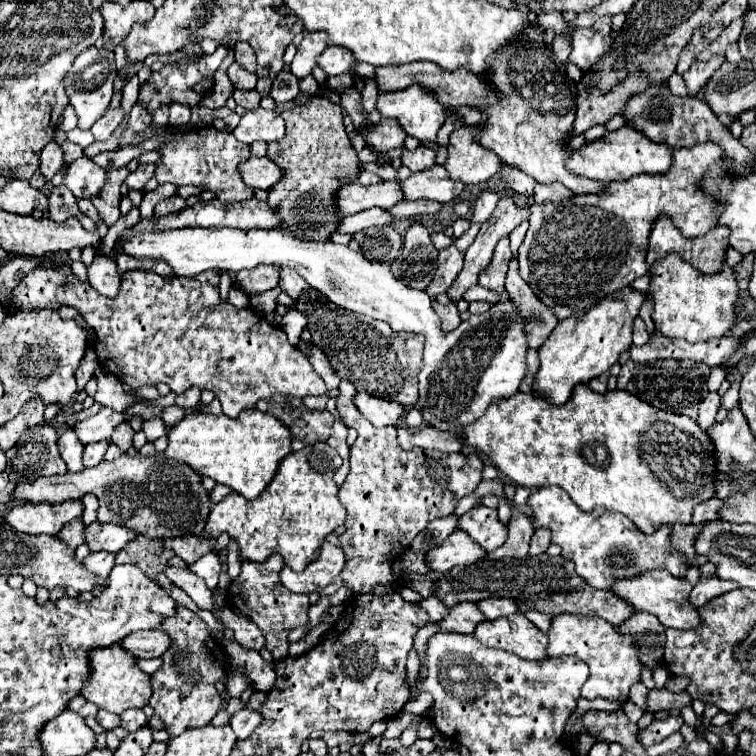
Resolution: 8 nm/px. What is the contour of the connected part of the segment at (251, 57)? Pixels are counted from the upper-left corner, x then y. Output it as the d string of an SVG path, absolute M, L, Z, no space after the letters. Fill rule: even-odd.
M238 41L234 45L234 61L240 67L244 67L246 71L254 73L254 69L256 69L256 53L254 53L254 49L246 41Z

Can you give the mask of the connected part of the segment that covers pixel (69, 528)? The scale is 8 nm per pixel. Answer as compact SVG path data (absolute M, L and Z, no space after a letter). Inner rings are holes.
M70 521L56 537L60 541L64 541L70 549L76 549L78 545L82 545L82 529L84 529L84 521Z

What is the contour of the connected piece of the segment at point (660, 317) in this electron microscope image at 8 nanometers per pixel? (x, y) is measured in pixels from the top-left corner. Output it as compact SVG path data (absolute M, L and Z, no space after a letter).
M668 253L662 261L656 261L652 267L650 293L654 297L652 319L656 331L668 339L686 339L686 341L706 341L710 337L728 335L738 321L736 303L740 299L740 289L734 277L734 269L724 263L722 271L706 275L696 269L692 263L678 257L678 253Z

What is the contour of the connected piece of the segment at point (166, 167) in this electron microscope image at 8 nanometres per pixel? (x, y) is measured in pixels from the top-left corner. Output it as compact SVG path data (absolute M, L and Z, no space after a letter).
M198 127L180 133L176 141L162 145L158 151L162 153L162 159L156 163L158 183L198 185L212 191L224 205L254 199L254 189L248 187L238 173L238 163L244 161L250 155L250 151L248 145L236 141L232 133L224 133L214 127Z

